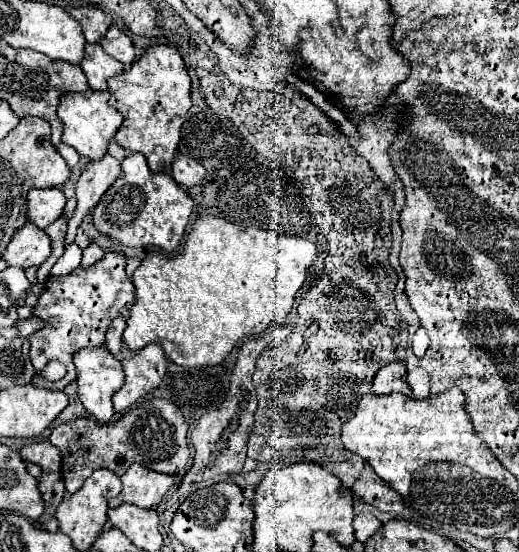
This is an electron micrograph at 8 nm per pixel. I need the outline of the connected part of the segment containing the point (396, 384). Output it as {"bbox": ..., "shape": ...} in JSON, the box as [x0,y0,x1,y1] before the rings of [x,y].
{"bbox":[373,361,411,397],"shape":[[[399,361],[381,367],[373,379],[373,393],[383,395],[383,393],[393,393],[393,391],[399,391],[411,397],[411,387],[407,385],[407,369]]]}

